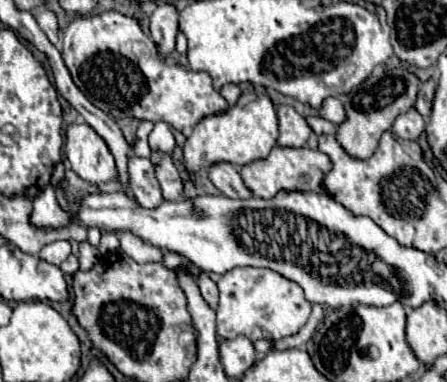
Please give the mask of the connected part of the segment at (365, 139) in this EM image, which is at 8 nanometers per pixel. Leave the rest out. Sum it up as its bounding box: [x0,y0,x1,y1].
[337,69,419,159]

